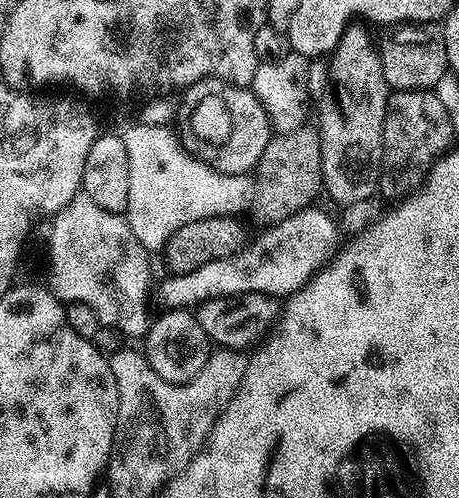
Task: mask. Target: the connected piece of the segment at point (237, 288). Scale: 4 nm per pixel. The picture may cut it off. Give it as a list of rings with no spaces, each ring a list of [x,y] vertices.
[[[313,205],[305,211],[294,213],[290,217],[283,219],[281,223],[273,223],[256,240],[249,242],[243,251],[237,255],[226,257],[222,261],[210,261],[210,265],[202,265],[202,269],[194,269],[185,275],[173,274],[172,279],[168,279],[161,289],[160,295],[164,299],[169,299],[169,304],[180,309],[192,309],[197,305],[207,301],[207,299],[217,299],[223,295],[241,295],[257,291],[263,295],[273,297],[287,297],[296,292],[299,287],[308,284],[313,275],[328,266],[333,255],[338,250],[336,243],[336,223],[324,211],[319,211],[319,206]]]

